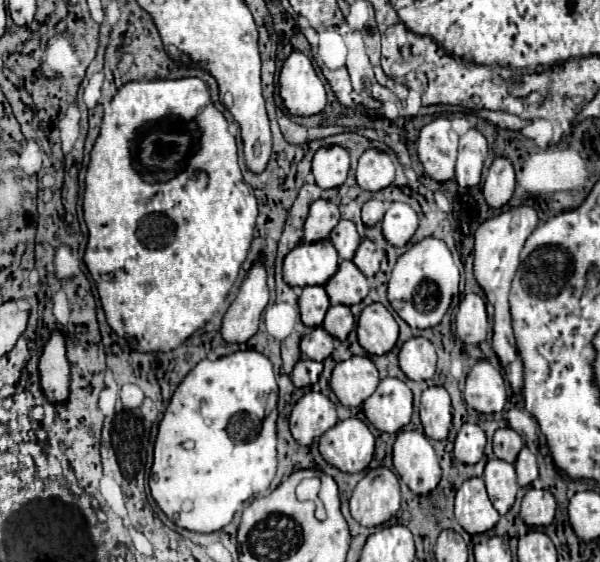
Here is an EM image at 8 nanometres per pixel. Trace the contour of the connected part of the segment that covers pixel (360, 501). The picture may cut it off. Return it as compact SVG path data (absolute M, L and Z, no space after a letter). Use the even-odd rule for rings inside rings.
M386 469L368 471L350 497L350 513L364 527L386 523L400 509L398 477Z

